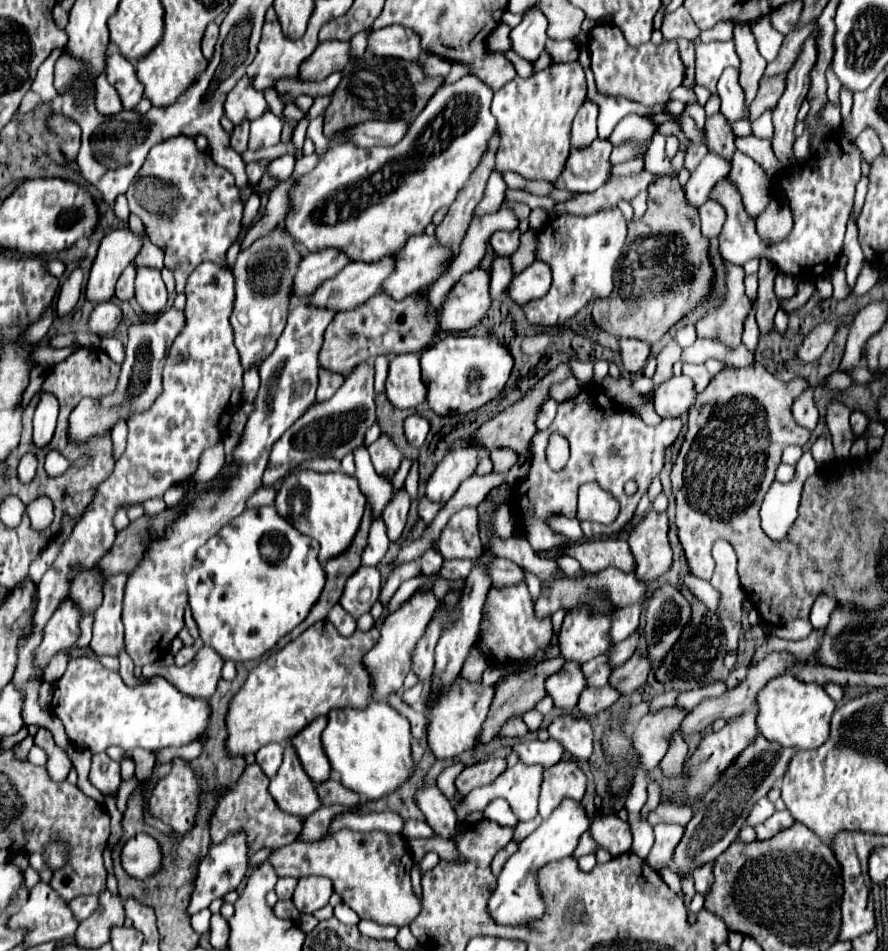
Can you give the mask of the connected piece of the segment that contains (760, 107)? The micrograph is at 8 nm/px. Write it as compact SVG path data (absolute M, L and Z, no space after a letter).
M781 73L781 75L775 75L775 77L763 77L761 79L757 97L751 103L751 107L749 107L751 119L757 119L767 109L775 109L779 97L783 95L783 89L785 89L785 77L787 77L787 73Z

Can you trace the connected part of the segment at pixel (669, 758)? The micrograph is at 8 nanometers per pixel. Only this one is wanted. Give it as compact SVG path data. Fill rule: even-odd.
M673 733L669 737L669 749L667 749L667 755L663 757L661 761L661 769L667 777L675 777L681 767L683 767L683 761L687 757L687 743L683 741L683 737L679 733Z

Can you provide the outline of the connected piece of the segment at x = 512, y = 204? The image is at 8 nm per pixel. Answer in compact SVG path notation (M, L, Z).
M503 201L503 205L501 205L501 207L507 207L507 209L513 209L519 221L527 219L527 217L529 217L529 213L531 213L531 209L529 209L527 205L523 205L523 203L517 203L517 201Z

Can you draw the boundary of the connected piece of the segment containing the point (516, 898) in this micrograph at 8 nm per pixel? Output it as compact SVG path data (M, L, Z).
M563 801L555 813L541 823L537 831L533 831L525 841L519 843L519 851L505 863L497 889L493 891L489 899L489 915L497 925L531 925L533 921L539 921L545 913L543 895L537 885L537 871L545 867L551 861L563 859L573 855L579 837L589 829L589 819L585 815L585 809L575 801Z

